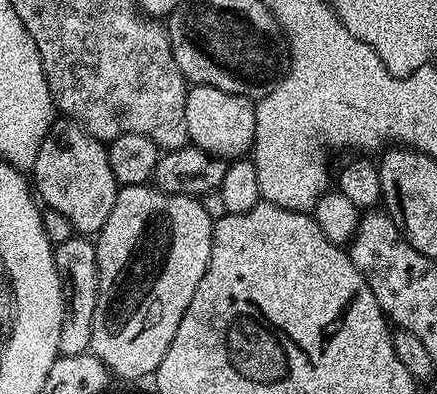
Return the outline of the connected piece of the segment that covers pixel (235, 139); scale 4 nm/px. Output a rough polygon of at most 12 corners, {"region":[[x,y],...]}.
{"region":[[192,86],[188,140],[224,161],[255,145],[255,103]]}

